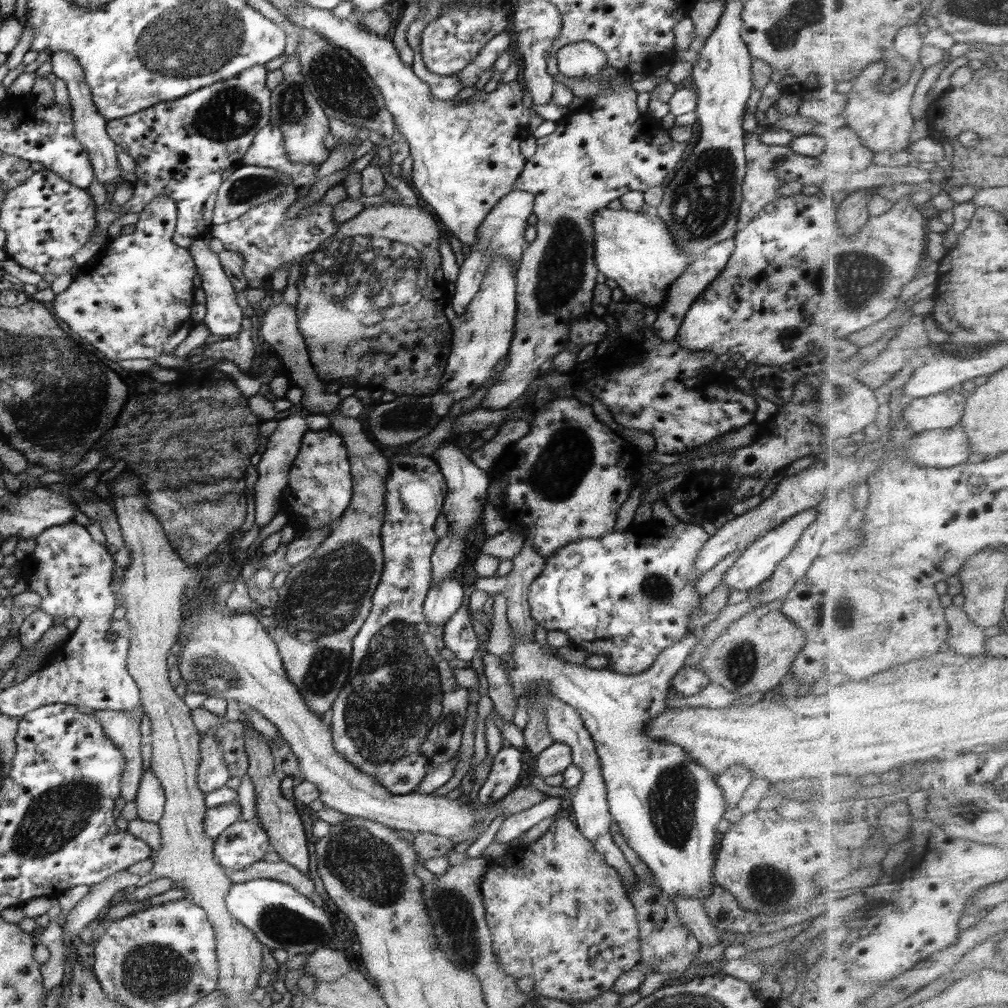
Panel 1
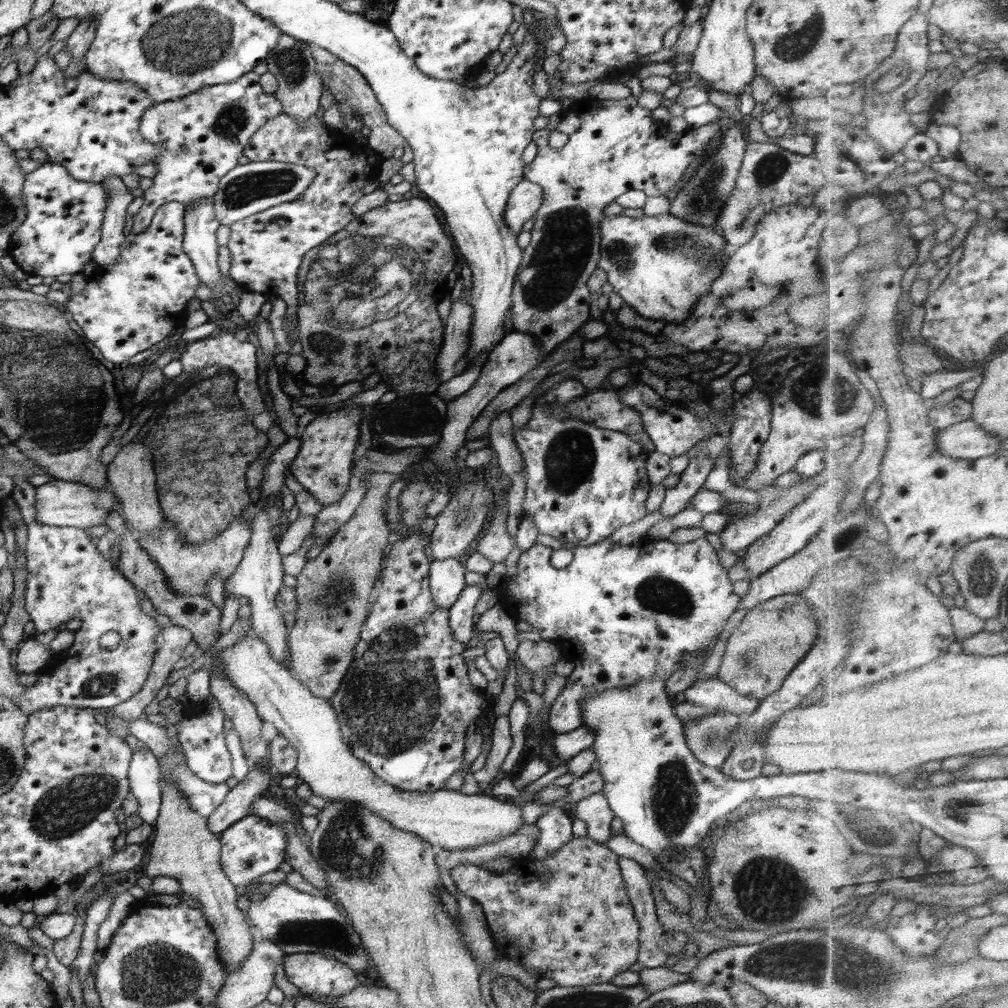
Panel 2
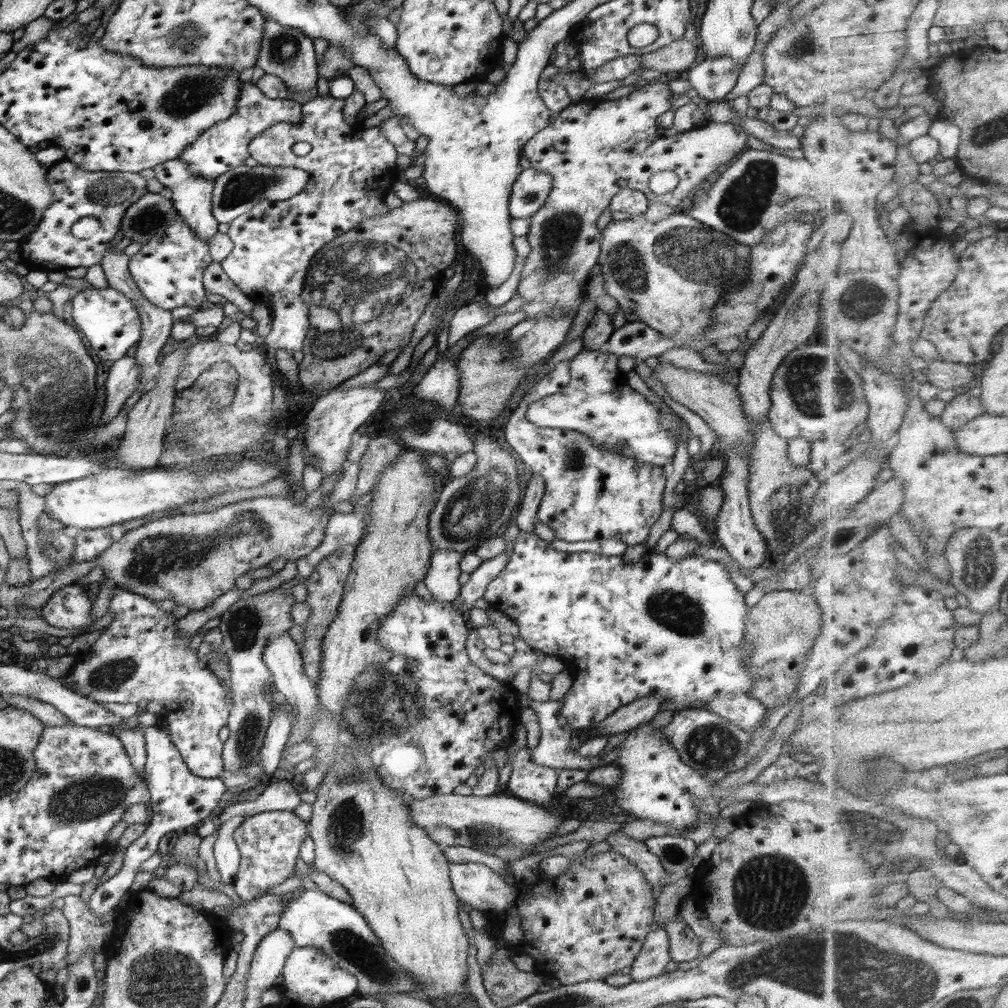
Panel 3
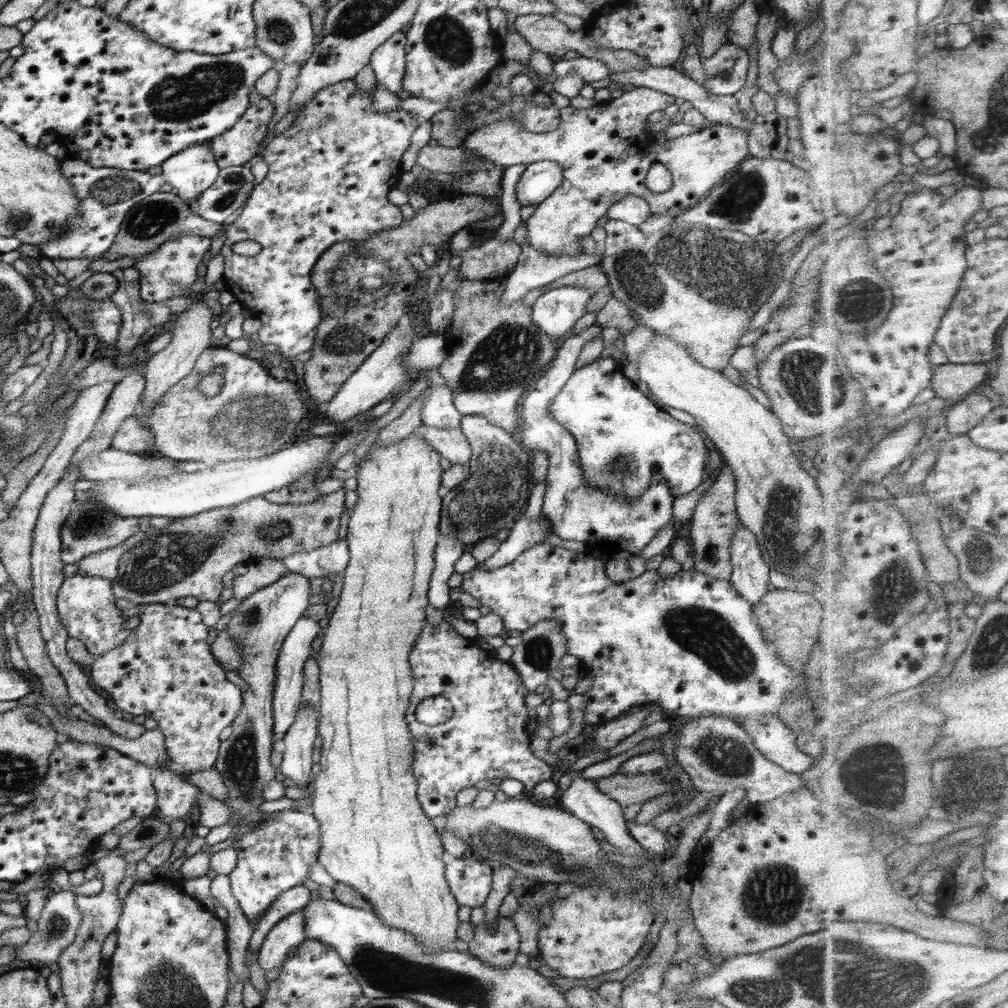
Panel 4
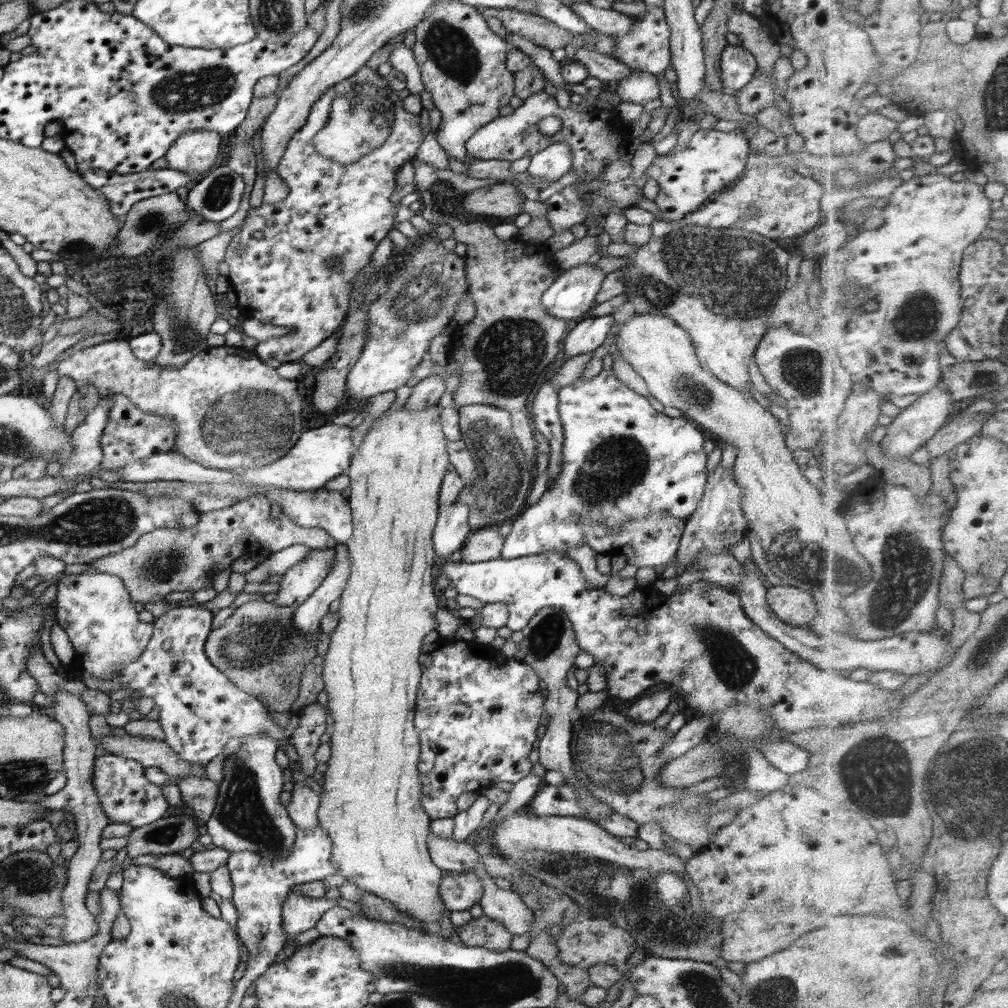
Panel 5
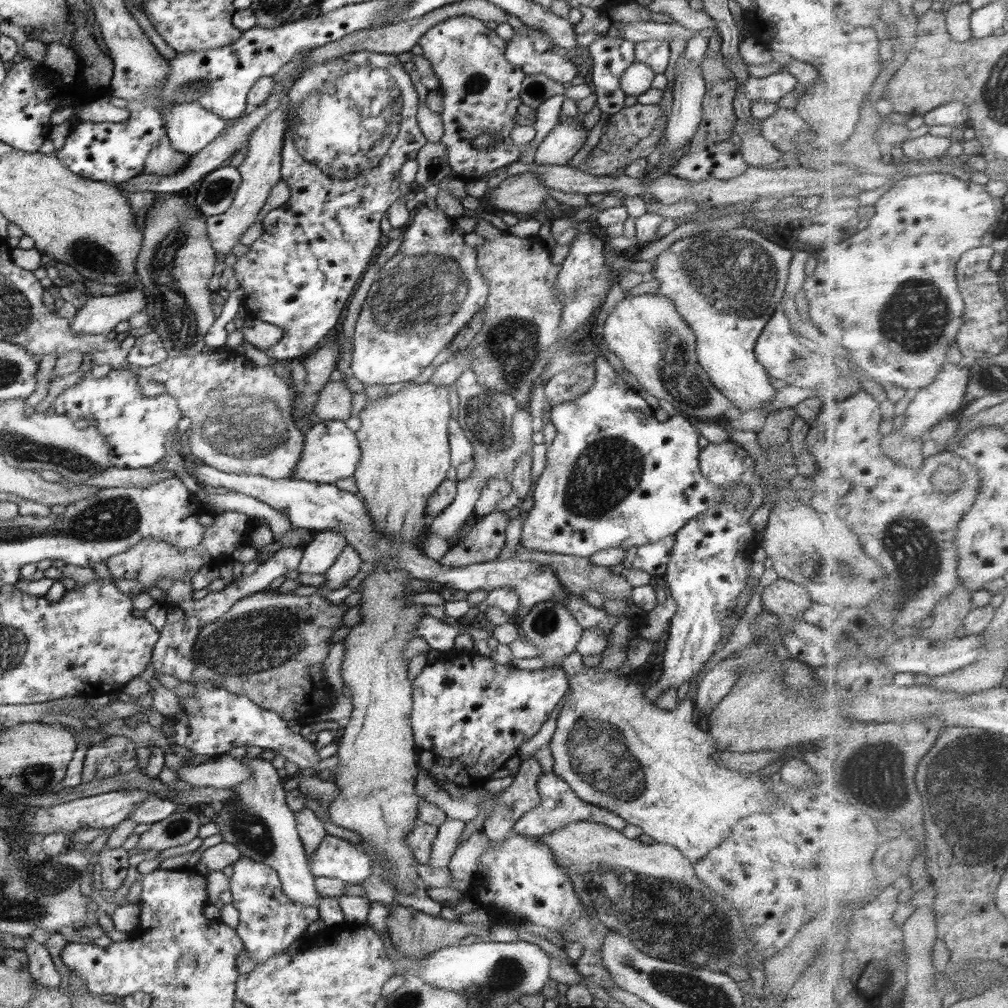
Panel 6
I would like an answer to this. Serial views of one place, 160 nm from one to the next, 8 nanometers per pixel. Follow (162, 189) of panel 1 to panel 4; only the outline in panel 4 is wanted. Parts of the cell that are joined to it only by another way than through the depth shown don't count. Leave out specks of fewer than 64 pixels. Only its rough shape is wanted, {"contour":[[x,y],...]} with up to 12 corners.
{"contour":[[251,103],[230,130],[206,142],[218,168],[244,166],[268,134],[273,104]]}

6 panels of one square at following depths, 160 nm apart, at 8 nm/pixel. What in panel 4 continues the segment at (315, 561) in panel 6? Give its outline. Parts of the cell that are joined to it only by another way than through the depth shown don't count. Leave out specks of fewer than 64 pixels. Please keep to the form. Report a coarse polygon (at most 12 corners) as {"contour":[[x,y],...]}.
{"contour":[[288,572],[240,601],[234,637],[247,689],[216,771],[231,838],[266,820],[280,646],[311,605]]}

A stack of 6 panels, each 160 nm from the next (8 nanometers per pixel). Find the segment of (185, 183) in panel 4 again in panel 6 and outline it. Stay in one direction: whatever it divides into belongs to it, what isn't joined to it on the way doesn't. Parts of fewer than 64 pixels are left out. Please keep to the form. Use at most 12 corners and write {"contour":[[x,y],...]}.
{"contour":[[199,102],[170,103],[163,123],[170,146],[196,156],[226,120]]}

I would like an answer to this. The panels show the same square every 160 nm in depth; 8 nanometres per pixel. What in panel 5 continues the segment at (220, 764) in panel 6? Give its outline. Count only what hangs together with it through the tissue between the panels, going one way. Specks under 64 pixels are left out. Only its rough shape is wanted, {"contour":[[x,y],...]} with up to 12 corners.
{"contour":[[94,739],[98,749],[170,776],[206,777],[164,741]]}

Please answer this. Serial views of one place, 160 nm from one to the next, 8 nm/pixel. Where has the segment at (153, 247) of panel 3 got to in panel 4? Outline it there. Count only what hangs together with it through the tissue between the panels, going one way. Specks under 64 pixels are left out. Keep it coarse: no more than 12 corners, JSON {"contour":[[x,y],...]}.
{"contour":[[183,234],[138,257],[140,296],[193,298],[211,238]]}

